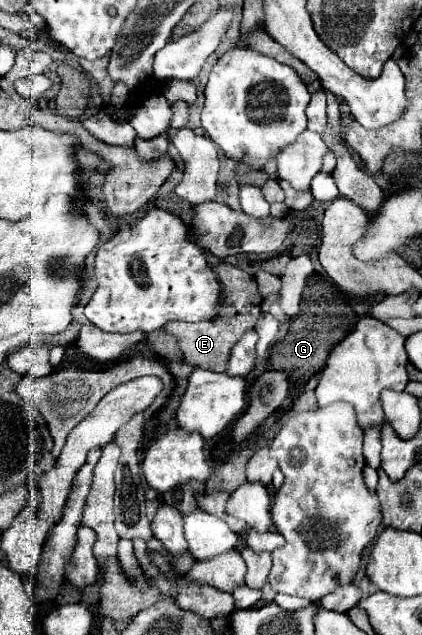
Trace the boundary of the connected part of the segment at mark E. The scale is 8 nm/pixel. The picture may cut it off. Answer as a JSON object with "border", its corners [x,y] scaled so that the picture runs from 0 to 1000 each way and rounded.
{"border":[[[583,482],[583,491],[564,491],[550,501],[507,501],[493,507],[464,507],[464,510],[445,510],[445,507],[403,507],[398,513],[389,513],[389,520],[408,529],[417,529],[427,551],[436,557],[436,570],[445,570],[450,576],[479,576],[488,583],[502,586],[531,586],[545,548],[555,545],[559,532],[569,532],[583,520],[602,517],[607,504],[616,498],[616,482]]]}

